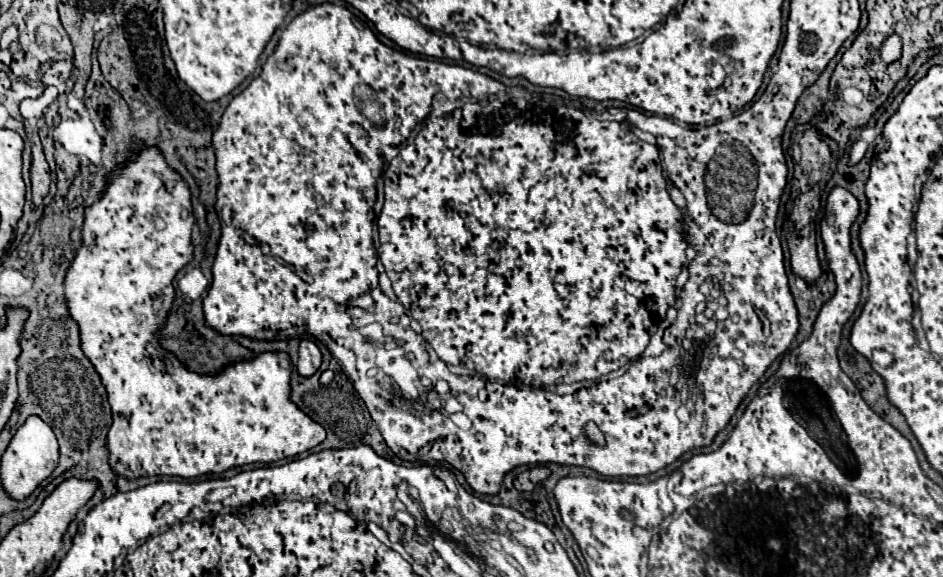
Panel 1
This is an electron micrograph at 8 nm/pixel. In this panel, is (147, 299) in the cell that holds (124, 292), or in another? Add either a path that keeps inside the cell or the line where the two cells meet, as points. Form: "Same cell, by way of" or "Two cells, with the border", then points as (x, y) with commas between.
Same cell, by way of (140, 294)

